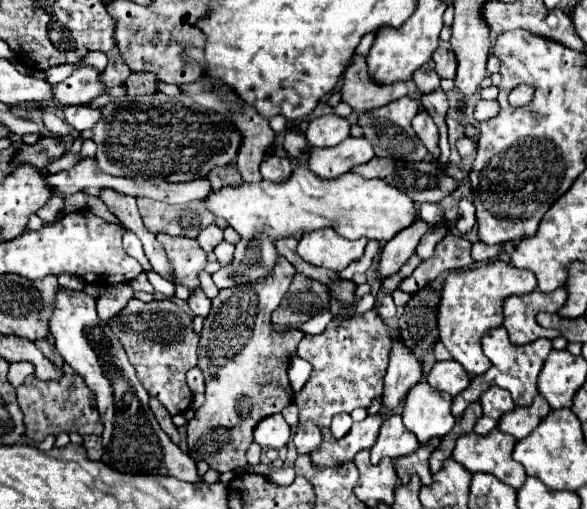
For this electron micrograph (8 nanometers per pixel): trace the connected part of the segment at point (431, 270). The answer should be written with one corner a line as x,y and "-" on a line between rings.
447,234
435,248
433,258
421,262
421,266
415,268
415,272
411,276
407,276
401,284
399,290
403,292
417,292
421,286
425,286
427,282
435,280
439,274
443,272
451,272
451,270
463,270
469,268
473,264
471,258
471,242
453,234

